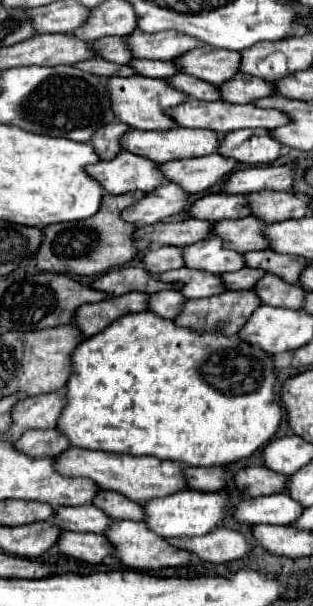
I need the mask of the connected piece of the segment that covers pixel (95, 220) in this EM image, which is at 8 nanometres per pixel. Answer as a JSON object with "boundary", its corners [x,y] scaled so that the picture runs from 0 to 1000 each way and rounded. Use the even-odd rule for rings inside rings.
{"boundary":[[[450,315],[393,322],[335,318],[310,355],[246,368],[182,368],[131,378],[144,394],[131,401],[131,414],[118,414],[118,444],[195,454],[316,454],[361,441],[412,434],[438,414],[425,398],[431,371],[399,368],[387,361],[387,348],[450,325]]]}

